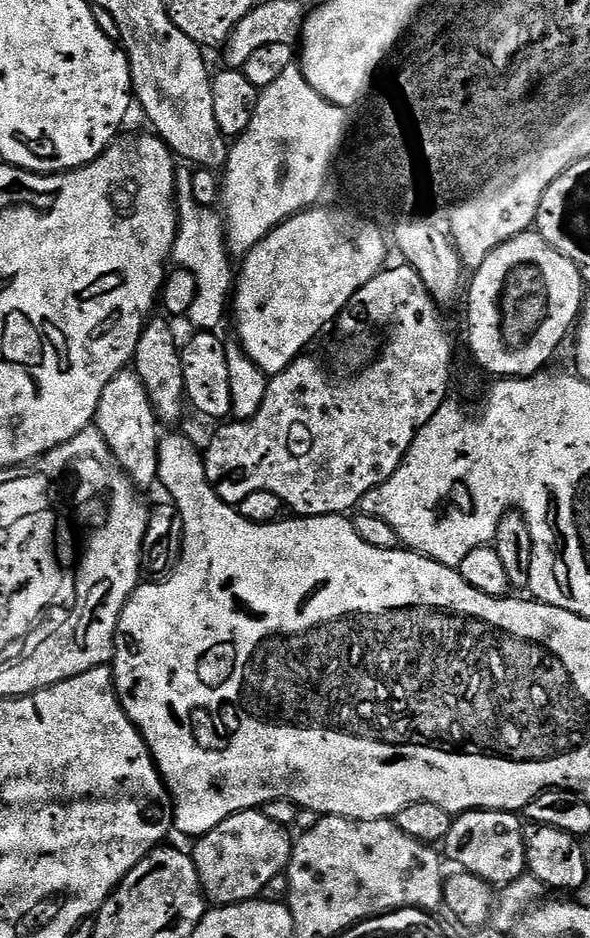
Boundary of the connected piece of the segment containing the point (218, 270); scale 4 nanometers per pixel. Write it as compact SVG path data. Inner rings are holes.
M184 182L178 188L178 200L182 205L182 223L176 234L176 244L172 247L171 259L181 268L190 271L197 278L197 296L232 296L234 292L234 268L228 257L228 244L224 241L224 228L216 221L215 211L205 210L192 199L192 185Z

